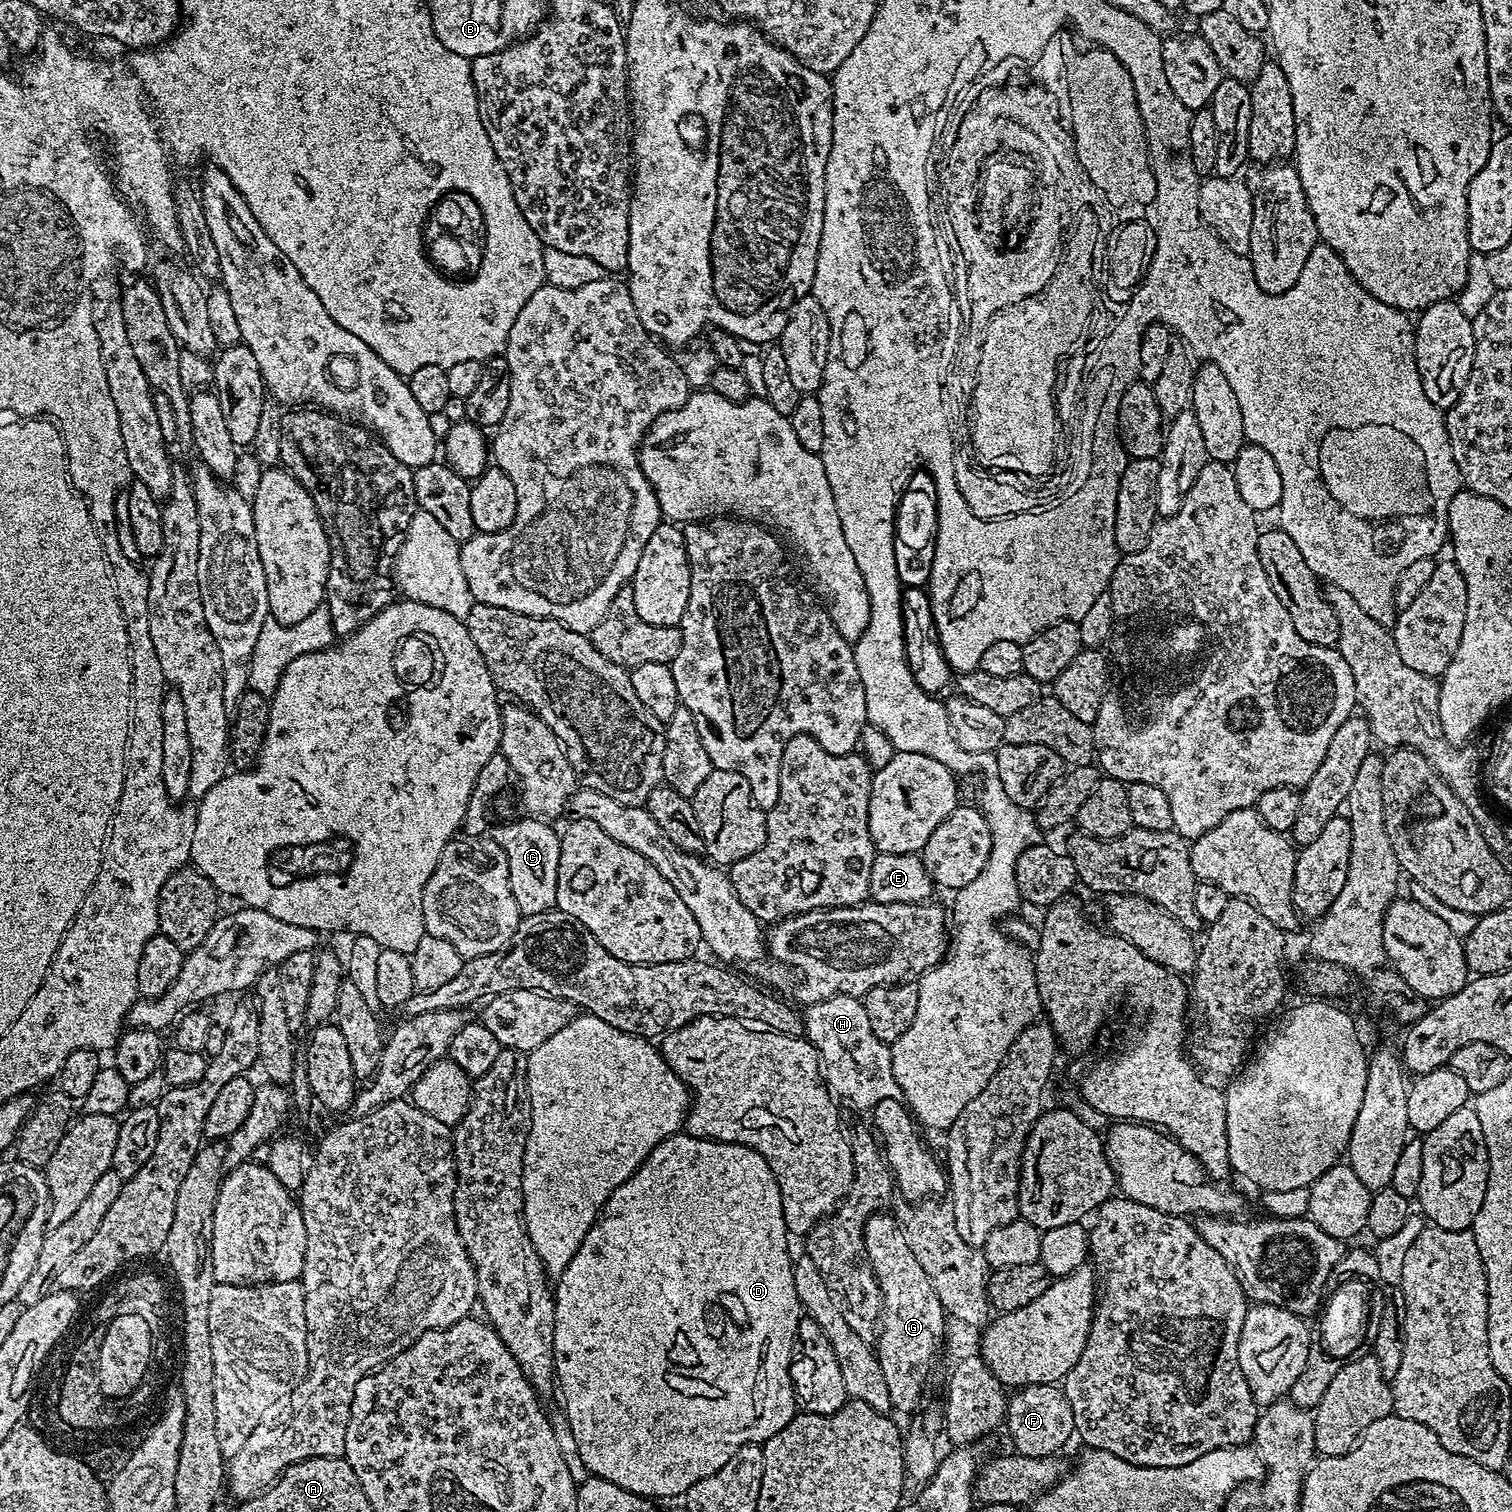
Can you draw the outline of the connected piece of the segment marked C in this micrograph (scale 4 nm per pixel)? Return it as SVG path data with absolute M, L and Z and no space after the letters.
M544 818L524 819L526 820L516 820L513 824L500 824L497 828L495 825L490 832L493 842L504 851L503 863L506 865L510 890L514 890L514 902L518 902L521 917L551 912L556 908L560 857L557 829L552 829L553 825Z

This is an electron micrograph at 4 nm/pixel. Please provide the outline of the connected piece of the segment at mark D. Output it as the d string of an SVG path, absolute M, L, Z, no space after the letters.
M677 1134L666 1138L642 1162L642 1166L633 1174L629 1180L622 1182L614 1194L606 1202L606 1206L600 1212L600 1217L594 1222L594 1226L582 1238L582 1246L578 1246L578 1254L570 1258L570 1266L566 1266L564 1273L558 1277L554 1284L554 1346L552 1347L552 1357L556 1363L556 1384L558 1392L564 1395L563 1415L568 1417L570 1430L574 1434L574 1442L578 1442L578 1454L582 1454L582 1462L586 1465L592 1476L602 1478L606 1482L614 1482L614 1486L622 1486L622 1490L630 1490L639 1496L655 1498L657 1501L664 1500L667 1496L683 1497L694 1482L702 1482L702 1478L710 1478L714 1470L722 1470L738 1450L747 1444L763 1445L765 1440L769 1440L774 1434L778 1434L784 1429L793 1416L798 1411L798 1401L796 1391L792 1389L792 1379L790 1378L790 1366L792 1365L792 1347L796 1344L796 1331L798 1322L802 1319L802 1305L798 1298L798 1290L794 1290L794 1274L792 1265L794 1263L793 1253L788 1253L788 1240L790 1233L786 1226L784 1217L784 1207L782 1206L782 1194L778 1190L778 1182L762 1154L758 1150L747 1148L741 1144L727 1144L721 1140L707 1140L697 1136L687 1134Z

